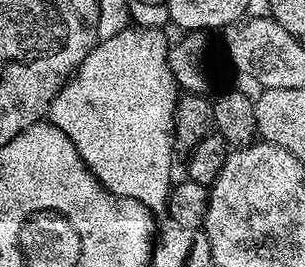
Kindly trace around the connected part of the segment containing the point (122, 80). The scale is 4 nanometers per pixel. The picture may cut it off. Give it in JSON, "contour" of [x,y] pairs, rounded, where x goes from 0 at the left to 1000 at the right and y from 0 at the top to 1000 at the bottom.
{"contour":[[[449,94],[420,97],[400,124],[384,124],[380,139],[354,139],[311,161],[305,184],[289,199],[289,213],[275,213],[275,228],[256,247],[256,262],[230,285],[226,303],[197,333],[197,348],[167,378],[157,419],[161,457],[174,461],[180,476],[193,476],[239,528],[262,573],[262,588],[282,607],[282,625],[351,715],[393,738],[420,738],[423,745],[459,753],[459,768],[482,775],[492,801],[508,813],[544,805],[544,753],[557,738],[557,704],[564,697],[557,637],[570,625],[570,566],[577,569],[570,427],[584,404],[590,330],[580,303],[570,300],[564,258],[554,251],[561,172],[561,150],[544,150],[538,120],[515,116],[505,101],[449,101]]]}

